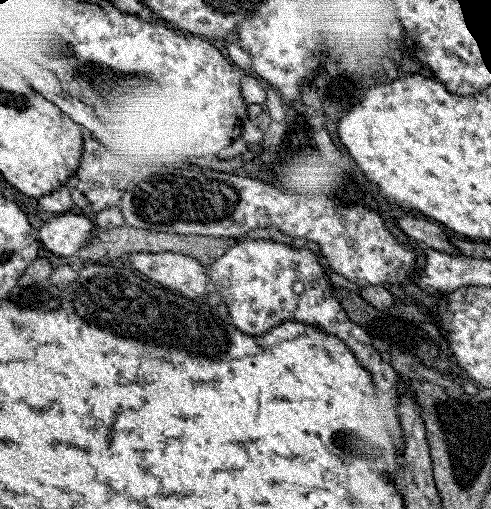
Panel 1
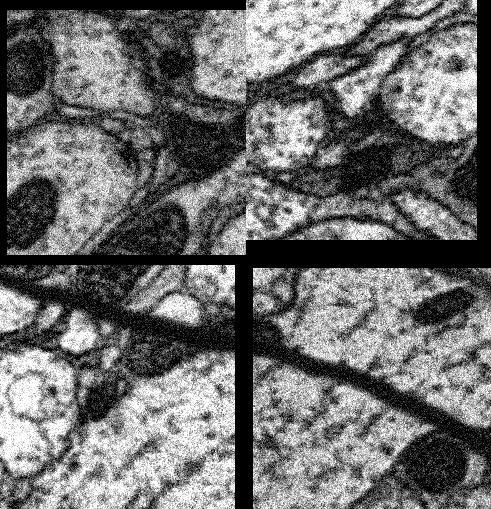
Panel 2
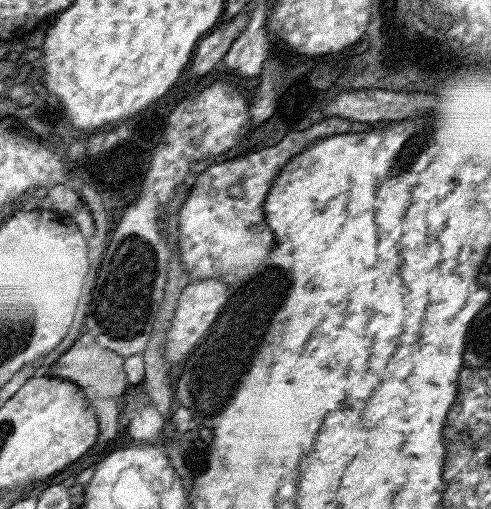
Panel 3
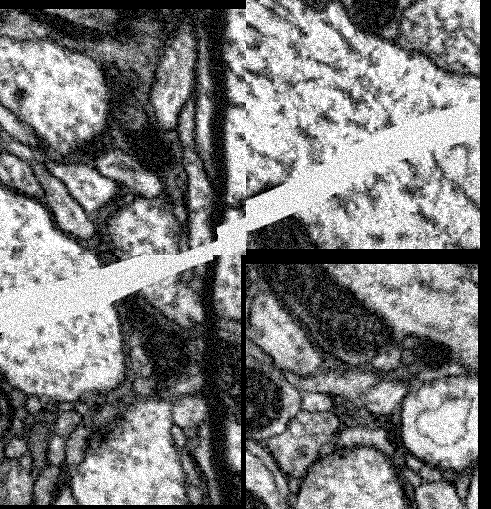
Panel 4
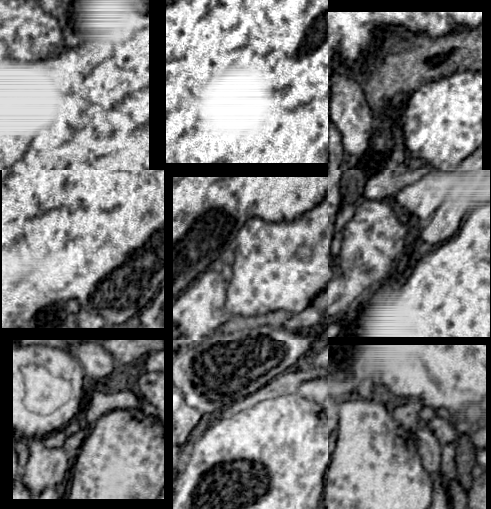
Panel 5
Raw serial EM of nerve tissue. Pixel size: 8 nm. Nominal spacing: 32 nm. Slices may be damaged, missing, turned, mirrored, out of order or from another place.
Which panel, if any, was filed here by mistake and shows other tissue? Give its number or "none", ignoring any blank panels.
none

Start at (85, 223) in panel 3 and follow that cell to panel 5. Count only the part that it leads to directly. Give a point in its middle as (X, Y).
(316, 389)

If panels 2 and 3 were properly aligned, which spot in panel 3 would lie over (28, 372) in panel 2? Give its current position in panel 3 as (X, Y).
(121, 474)

